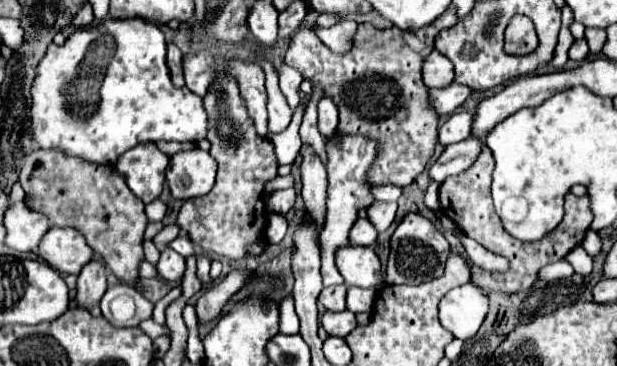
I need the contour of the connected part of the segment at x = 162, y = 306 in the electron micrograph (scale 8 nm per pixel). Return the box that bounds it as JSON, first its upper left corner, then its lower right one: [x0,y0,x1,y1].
[152,289,180,325]

